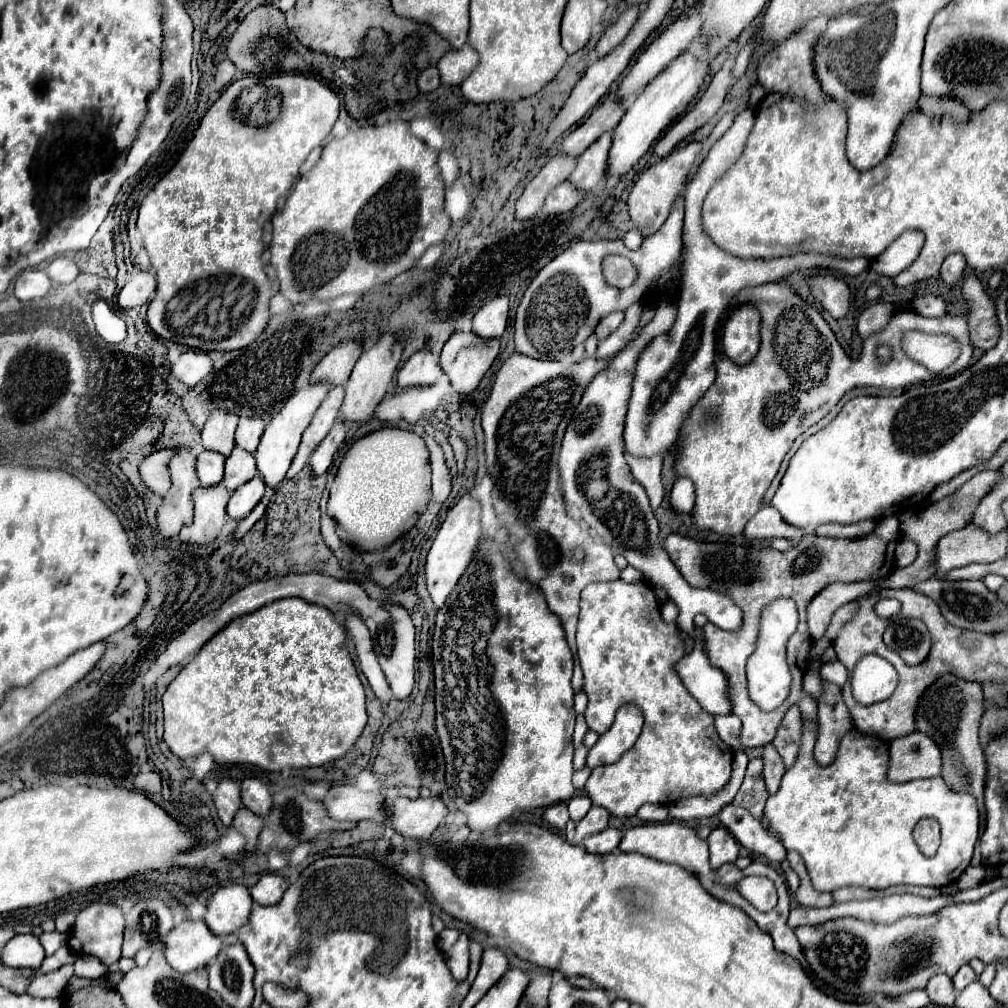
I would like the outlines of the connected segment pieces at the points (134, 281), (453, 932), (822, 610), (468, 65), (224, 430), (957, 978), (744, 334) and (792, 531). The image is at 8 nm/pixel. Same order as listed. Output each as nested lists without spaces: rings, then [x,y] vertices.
[[[140,271],[122,287],[118,295],[118,303],[124,309],[144,305],[150,301],[154,289],[156,289],[156,277],[150,271]]]
[[[444,929],[444,931],[438,935],[438,945],[440,945],[440,949],[442,949],[442,951],[448,951],[448,949],[456,943],[458,937],[460,937],[460,931],[458,931],[458,929]]]
[[[870,581],[862,583],[832,583],[826,589],[822,589],[812,603],[808,605],[808,627],[812,639],[820,639],[832,619],[832,613],[842,607],[844,603],[870,593]]]
[[[470,45],[462,49],[450,49],[436,65],[442,85],[460,85],[462,79],[466,79],[468,73],[476,67],[476,63],[478,53]]]
[[[214,411],[202,429],[204,449],[212,449],[228,457],[234,447],[236,425],[238,425],[238,415],[234,415],[232,411]]]
[[[964,965],[964,967],[960,967],[960,971],[952,977],[952,983],[954,983],[956,991],[962,991],[962,989],[968,987],[970,983],[974,983],[976,979],[978,979],[978,975],[974,973],[974,969],[972,969],[970,965]]]
[[[742,305],[730,315],[724,327],[722,347],[734,363],[744,365],[758,353],[758,345],[760,345],[758,309],[754,305]]]
[[[764,505],[748,523],[744,529],[744,535],[748,539],[772,539],[772,537],[786,537],[786,539],[802,539],[806,535],[806,529],[790,527],[772,505]]]

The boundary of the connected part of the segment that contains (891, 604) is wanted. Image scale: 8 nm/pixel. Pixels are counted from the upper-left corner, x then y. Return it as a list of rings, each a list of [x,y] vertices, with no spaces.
[[[880,599],[874,607],[875,613],[882,618],[891,618],[899,613],[901,604],[897,600]]]

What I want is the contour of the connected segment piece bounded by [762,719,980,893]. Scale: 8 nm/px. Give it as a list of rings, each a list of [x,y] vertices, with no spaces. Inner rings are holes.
[[[802,719],[802,739],[796,763],[786,771],[782,783],[774,795],[768,797],[762,819],[768,821],[768,829],[778,833],[782,845],[788,851],[798,851],[806,863],[808,875],[816,891],[834,891],[846,885],[864,889],[888,889],[892,885],[928,885],[944,887],[954,883],[962,871],[970,865],[978,839],[978,807],[970,795],[954,793],[942,783],[940,777],[916,779],[912,783],[890,783],[886,779],[888,767],[888,743],[858,731],[848,731],[836,753],[836,759],[828,767],[820,767],[812,759],[812,749],[818,737],[818,723]],[[922,817],[934,817],[942,825],[942,845],[930,859],[912,859],[912,829]]]

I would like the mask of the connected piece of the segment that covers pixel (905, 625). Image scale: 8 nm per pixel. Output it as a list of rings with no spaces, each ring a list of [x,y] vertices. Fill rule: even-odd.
[[[894,617],[886,627],[884,643],[894,653],[898,653],[904,663],[918,665],[930,651],[930,633],[920,619]]]

